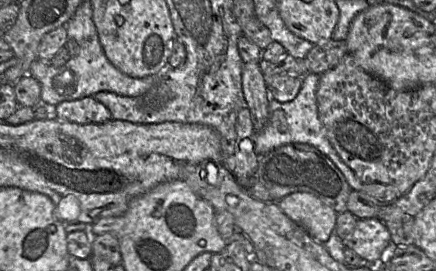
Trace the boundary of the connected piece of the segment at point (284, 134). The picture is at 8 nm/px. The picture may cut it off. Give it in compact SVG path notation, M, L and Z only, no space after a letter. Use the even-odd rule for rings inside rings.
M307 73L302 77L302 86L297 96L285 103L276 101L270 97L269 100L269 120L264 128L255 133L254 152L257 156L262 156L267 152L286 144L308 144L318 149L326 155L335 166L342 172L348 185L352 190L363 190L363 183L357 178L354 172L342 161L328 138L326 131L318 116L316 92L320 75Z

